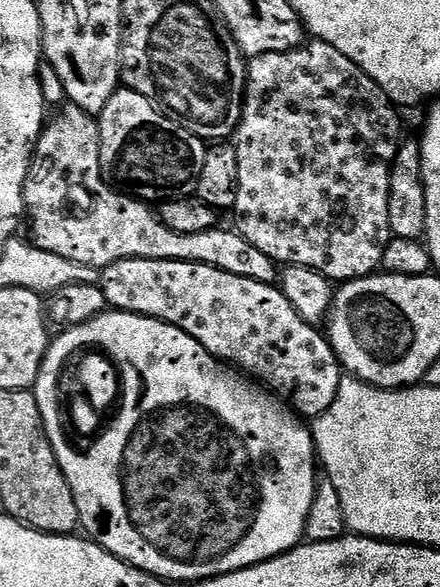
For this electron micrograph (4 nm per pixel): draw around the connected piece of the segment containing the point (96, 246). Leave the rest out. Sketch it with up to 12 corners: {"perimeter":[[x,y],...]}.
{"perimeter":[[67,102],[23,183],[36,248],[100,270],[180,260],[275,284],[238,230],[177,234],[99,165]]}

